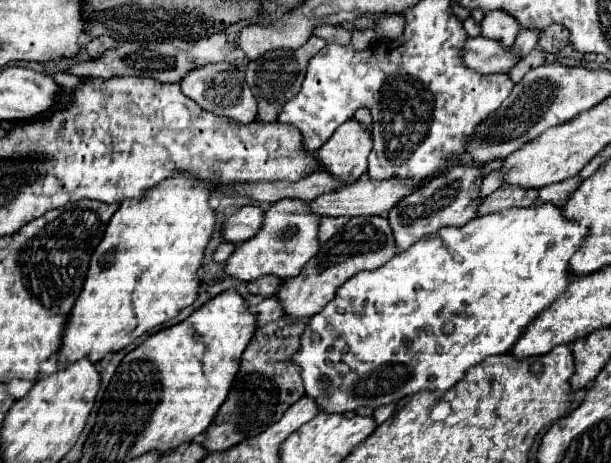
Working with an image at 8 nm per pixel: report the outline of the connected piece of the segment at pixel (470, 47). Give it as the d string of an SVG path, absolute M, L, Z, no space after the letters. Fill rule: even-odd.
M484 36L468 38L464 46L464 62L482 74L508 74L520 62L520 58L522 56L514 46L506 48L502 42L488 40Z

